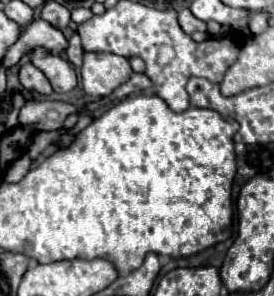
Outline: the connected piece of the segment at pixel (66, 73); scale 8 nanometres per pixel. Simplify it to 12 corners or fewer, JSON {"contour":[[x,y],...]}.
{"contour":[[42,48],[30,54],[46,74],[54,92],[76,88],[78,76],[70,62]]}

